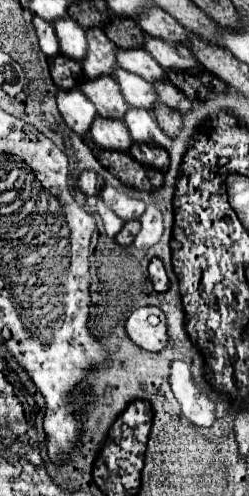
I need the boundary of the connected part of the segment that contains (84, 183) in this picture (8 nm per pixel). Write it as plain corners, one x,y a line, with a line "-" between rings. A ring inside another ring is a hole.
83,171
79,175
79,189
85,193
85,195
97,195
99,193
99,183
101,183
101,177
95,173
95,171

